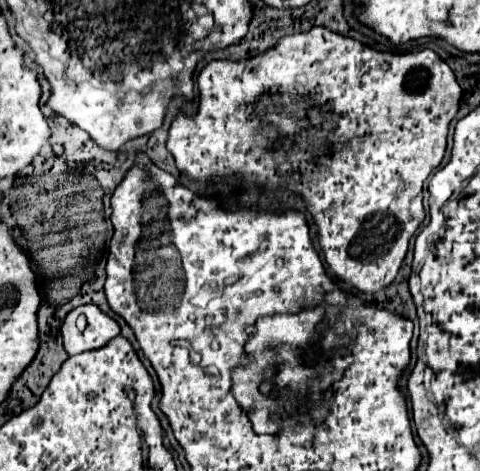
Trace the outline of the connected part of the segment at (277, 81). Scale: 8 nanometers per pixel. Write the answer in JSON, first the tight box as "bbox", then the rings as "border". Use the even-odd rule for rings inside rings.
{"bbox":[168,26,462,294],"border":[[[316,26],[308,34],[294,34],[282,38],[276,48],[260,54],[258,60],[250,58],[240,62],[230,62],[230,60],[210,62],[200,72],[198,86],[200,86],[198,112],[192,118],[178,114],[170,128],[168,150],[172,152],[176,166],[196,182],[208,182],[214,180],[216,176],[240,174],[246,180],[246,186],[244,192],[238,196],[238,202],[244,206],[256,204],[260,192],[278,188],[272,186],[270,180],[260,180],[258,176],[260,158],[268,158],[268,156],[274,158],[272,164],[274,174],[280,160],[286,162],[284,168],[290,166],[288,170],[290,174],[298,172],[302,176],[302,172],[310,174],[312,170],[318,170],[318,174],[328,172],[324,174],[324,178],[322,176],[314,178],[318,182],[318,194],[316,194],[316,186],[308,186],[312,184],[308,182],[312,178],[300,180],[300,184],[304,184],[306,180],[306,188],[314,190],[312,196],[308,194],[304,200],[307,202],[307,210],[314,216],[314,222],[318,226],[318,242],[324,250],[326,262],[340,280],[352,284],[364,294],[376,294],[384,290],[396,278],[400,264],[408,252],[408,242],[426,216],[422,206],[424,180],[444,160],[448,126],[450,120],[456,116],[462,98],[462,90],[450,66],[432,50],[408,52],[408,54],[376,52],[360,44],[358,40],[332,34],[324,26]],[[254,80],[262,84],[262,96],[288,94],[294,104],[306,102],[306,110],[314,108],[310,118],[304,120],[304,128],[300,128],[298,114],[294,116],[284,114],[282,110],[262,112],[262,120],[272,126],[278,126],[282,138],[276,144],[274,138],[262,132],[262,144],[266,144],[266,148],[262,148],[262,156],[258,156],[258,162],[254,158],[254,142],[256,142],[256,128],[262,128],[262,124],[258,126],[242,124],[242,114],[248,114],[248,104],[254,104],[254,96],[256,96]],[[316,126],[322,130],[322,138],[318,142],[316,142],[316,134],[318,134]],[[284,138],[292,142],[288,150]]]}

